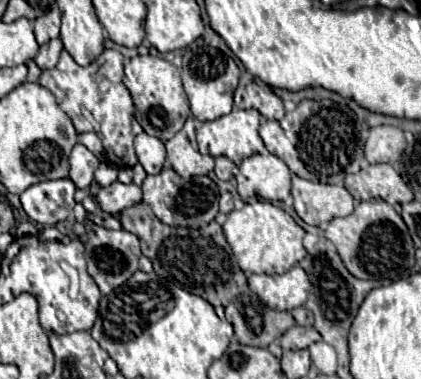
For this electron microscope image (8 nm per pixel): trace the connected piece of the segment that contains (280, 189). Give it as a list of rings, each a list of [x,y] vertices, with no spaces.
[[[276,155],[246,157],[238,169],[256,195],[268,201],[282,201],[290,195],[290,169]]]

